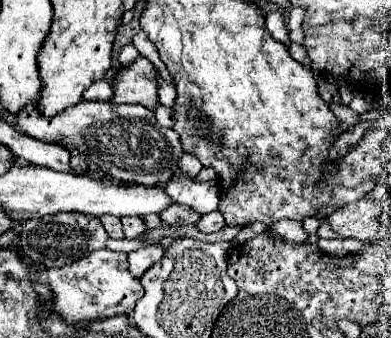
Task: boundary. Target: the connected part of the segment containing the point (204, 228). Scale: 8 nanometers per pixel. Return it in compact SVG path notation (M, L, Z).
M216 210L216 212L203 215L198 222L196 222L195 226L200 232L205 234L218 232L218 230L224 226L224 216Z

